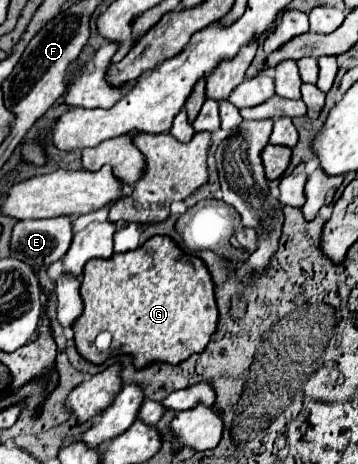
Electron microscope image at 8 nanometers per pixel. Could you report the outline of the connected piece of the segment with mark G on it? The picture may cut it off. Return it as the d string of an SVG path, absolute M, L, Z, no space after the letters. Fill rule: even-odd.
M157 235L157 237L147 239L141 247L137 247L137 249L133 249L133 251L115 253L115 255L109 257L109 259L93 259L93 261L87 263L87 267L85 267L85 271L83 271L83 281L81 281L83 315L71 325L71 329L73 329L73 341L75 341L75 347L77 347L77 353L79 353L85 361L95 363L95 365L103 363L103 361L105 361L107 357L111 357L111 355L129 355L135 369L143 369L143 367L151 365L153 361L177 365L177 363L189 359L191 355L203 351L203 347L207 347L211 335L215 333L215 327L217 327L217 303L215 303L215 297L213 297L213 289L215 289L215 285L213 285L213 281L211 281L211 277L209 277L209 271L207 271L207 267L203 265L203 261L197 259L197 257L193 257L193 255L183 253L169 237L159 237L159 235ZM101 331L109 331L111 337L113 337L111 347L109 347L109 351L105 351L105 353L101 353L101 351L95 347L95 337L97 337Z

